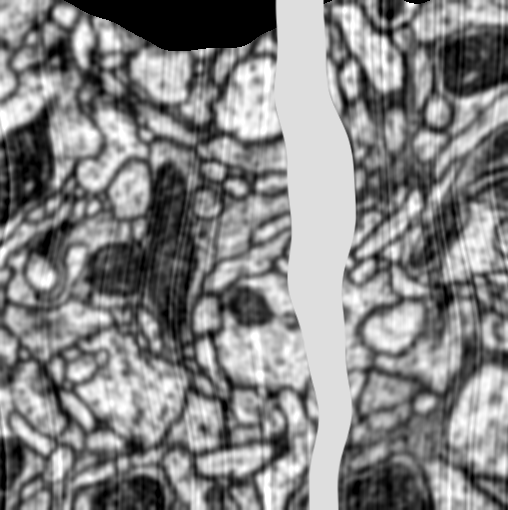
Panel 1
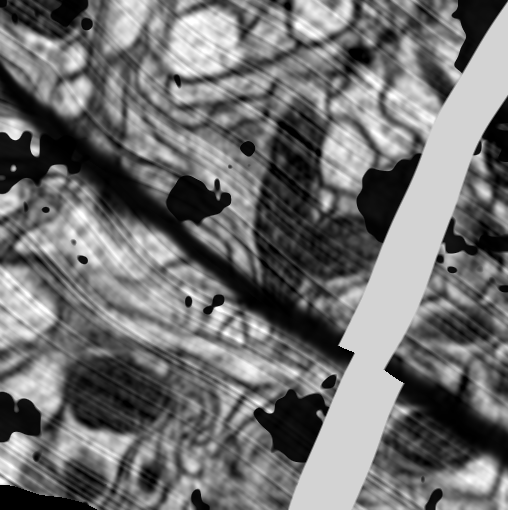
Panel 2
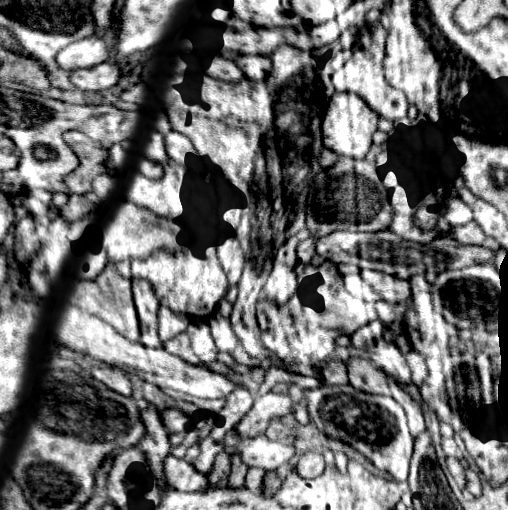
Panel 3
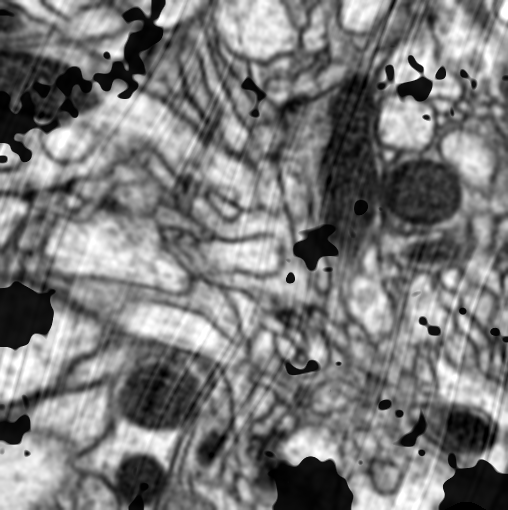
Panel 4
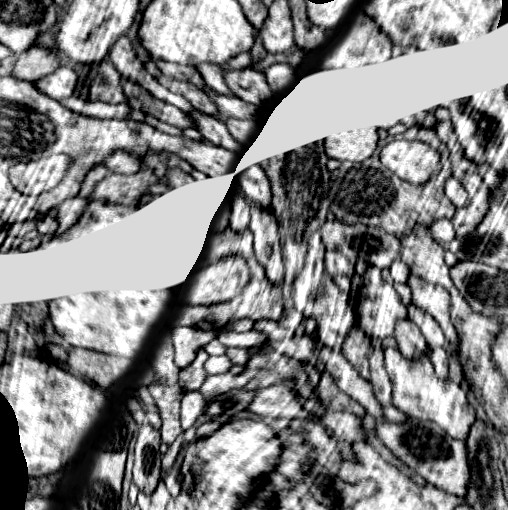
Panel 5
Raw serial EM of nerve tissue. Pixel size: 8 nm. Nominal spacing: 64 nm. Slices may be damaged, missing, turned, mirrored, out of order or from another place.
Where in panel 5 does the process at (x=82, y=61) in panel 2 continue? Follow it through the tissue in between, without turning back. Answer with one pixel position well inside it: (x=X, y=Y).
(x=38, y=62)

